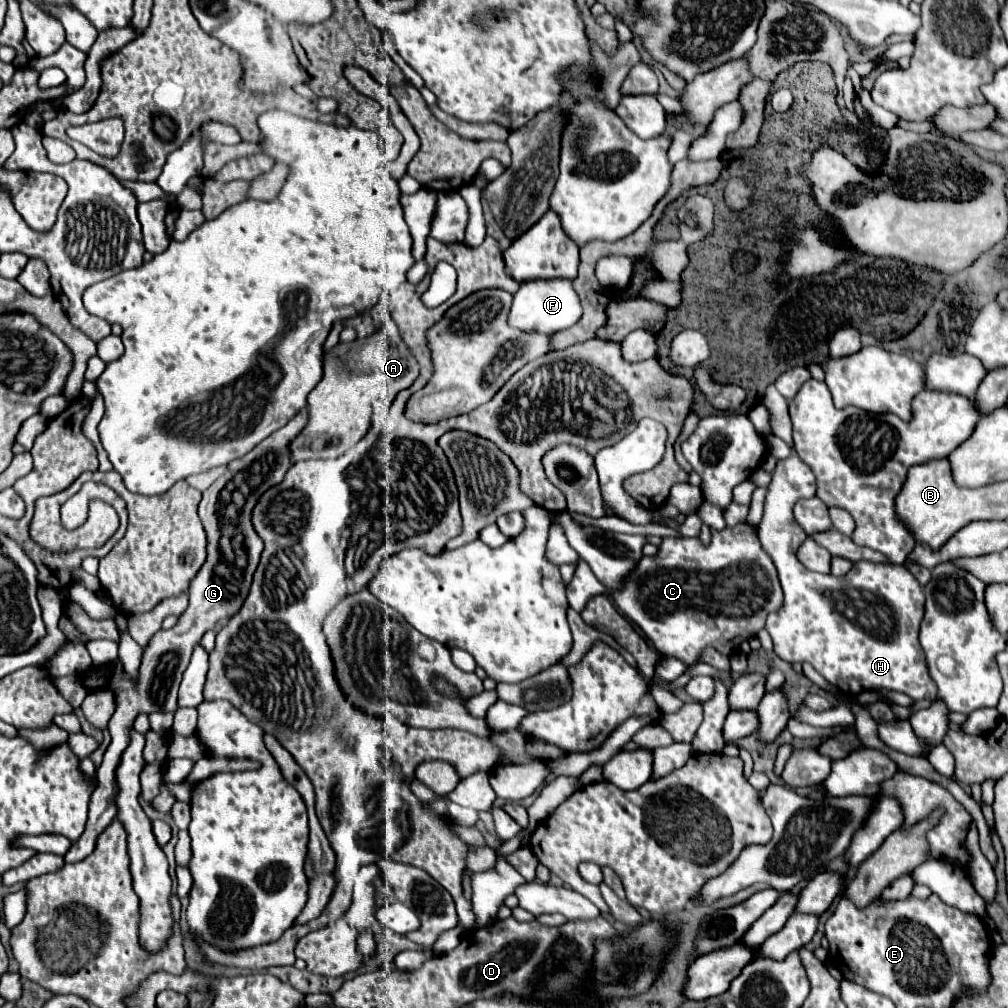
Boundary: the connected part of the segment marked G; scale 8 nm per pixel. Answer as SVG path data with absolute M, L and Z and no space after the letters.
M307 408L299 410L297 416L287 426L283 426L281 430L273 432L269 438L259 442L243 458L233 460L227 466L227 472L203 492L203 500L199 504L199 518L207 532L207 560L203 562L197 576L191 580L189 608L181 614L177 626L171 630L155 632L151 640L147 642L147 646L143 648L143 658L141 658L137 680L133 680L133 676L127 672L115 674L111 678L111 684L113 684L111 690L113 694L117 694L115 696L117 710L109 722L109 732L113 740L103 756L103 764L97 768L99 784L89 804L89 820L87 820L85 834L77 842L73 842L73 846L65 854L65 862L79 862L87 858L95 850L97 836L117 816L115 770L129 742L129 730L133 728L135 718L139 714L151 714L157 710L167 712L167 710L177 708L177 690L181 684L181 676L189 666L193 646L201 640L201 636L209 628L215 628L215 626L219 628L223 622L227 622L229 616L233 616L245 602L253 572L263 552L263 540L257 536L251 524L251 512L259 496L285 478L287 470L291 468L289 444L305 428L305 424L307 424Z

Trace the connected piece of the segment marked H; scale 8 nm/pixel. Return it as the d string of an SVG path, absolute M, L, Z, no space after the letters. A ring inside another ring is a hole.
M791 454L789 458L777 462L777 468L775 468L775 472L773 472L773 480L771 480L771 484L769 484L767 500L765 500L763 520L759 522L759 540L761 540L761 544L763 544L763 550L773 558L773 562L775 562L775 566L777 566L779 580L781 580L781 588L783 588L783 594L785 594L783 606L767 616L767 626L765 626L765 628L769 630L769 634L771 634L771 638L773 638L775 654L777 654L781 660L787 660L787 662L809 662L829 684L837 686L843 694L849 694L849 696L857 696L857 694L861 694L861 692L865 692L865 690L883 690L883 688L885 688L885 690L893 690L893 692L903 692L903 694L911 696L913 700L933 700L933 698L937 696L937 686L933 686L933 680L929 678L929 674L927 674L927 670L925 670L925 654L921 654L921 644L917 642L917 630L919 630L921 618L923 618L923 614L925 614L925 594L923 594L923 588L919 586L919 582L913 578L913 574L909 574L909 570L907 570L905 566L857 562L843 578L835 578L835 576L831 576L831 574L815 574L815 572L809 572L809 570L797 560L797 548L803 544L803 540L807 538L807 534L801 532L801 528L797 526L797 522L795 522L795 518L793 518L793 502L797 502L799 498L813 498L815 492L817 492L815 474L813 474L813 470L811 470L805 462L801 462L801 458L797 458L797 454ZM845 588L855 588L855 590L861 590L863 594L865 594L865 592L871 592L873 596L865 594L865 596L859 598L859 596L853 596L851 592L847 594ZM839 610L853 610L853 622L851 622L851 618L847 618L847 616L841 614Z

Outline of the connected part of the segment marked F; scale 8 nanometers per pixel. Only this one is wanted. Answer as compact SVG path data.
M565 278L527 280L527 282L521 282L521 288L515 294L515 300L509 312L509 324L525 332L549 334L549 332L559 332L573 326L581 318L581 314L583 312L581 312L579 296L571 280L565 280Z

